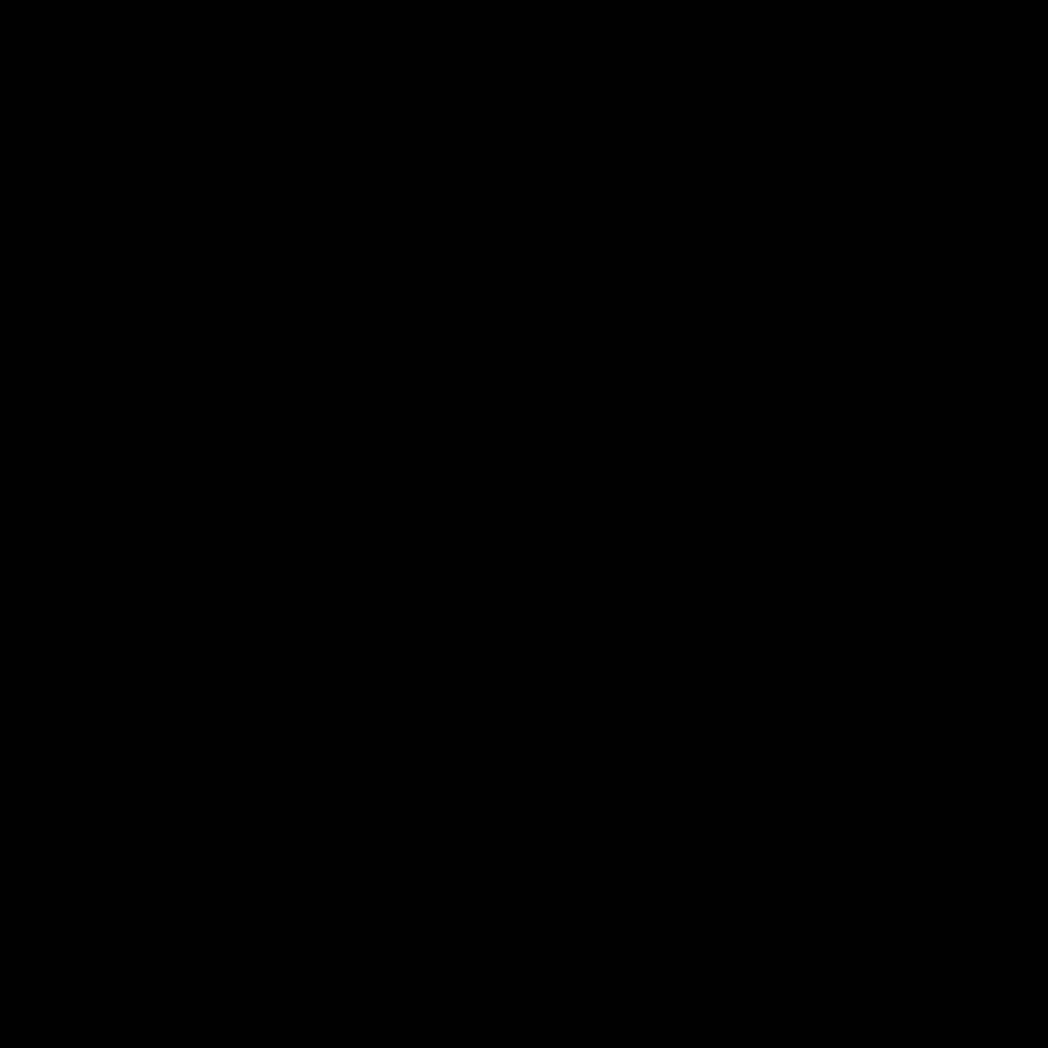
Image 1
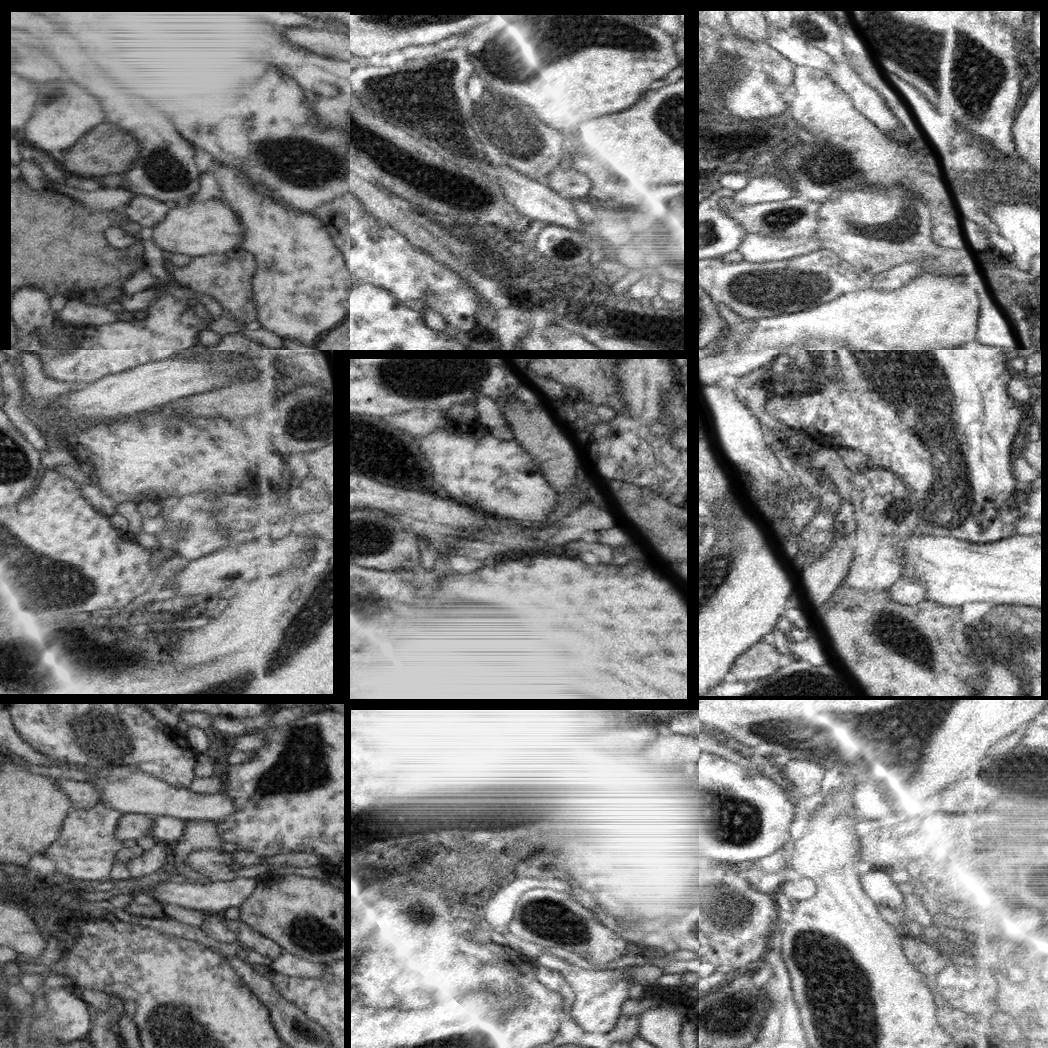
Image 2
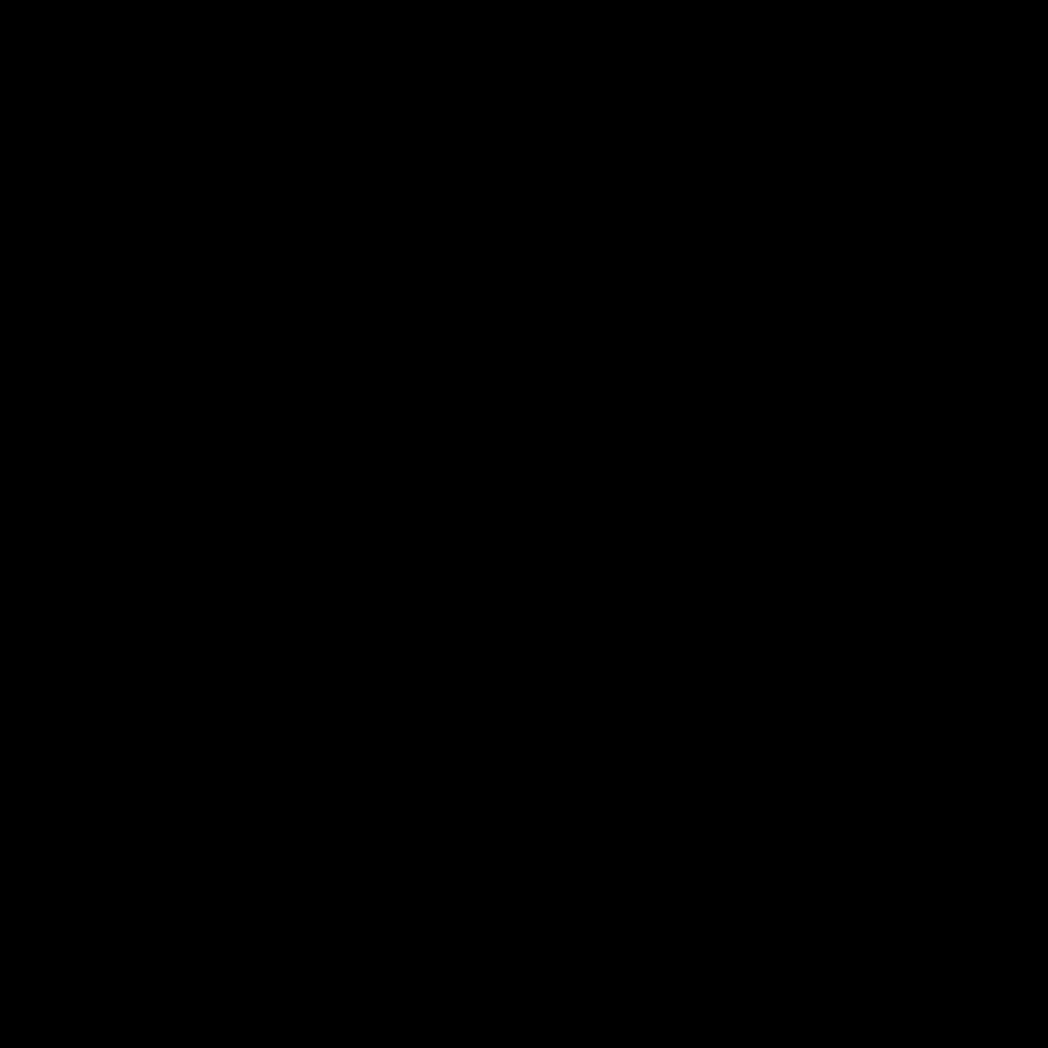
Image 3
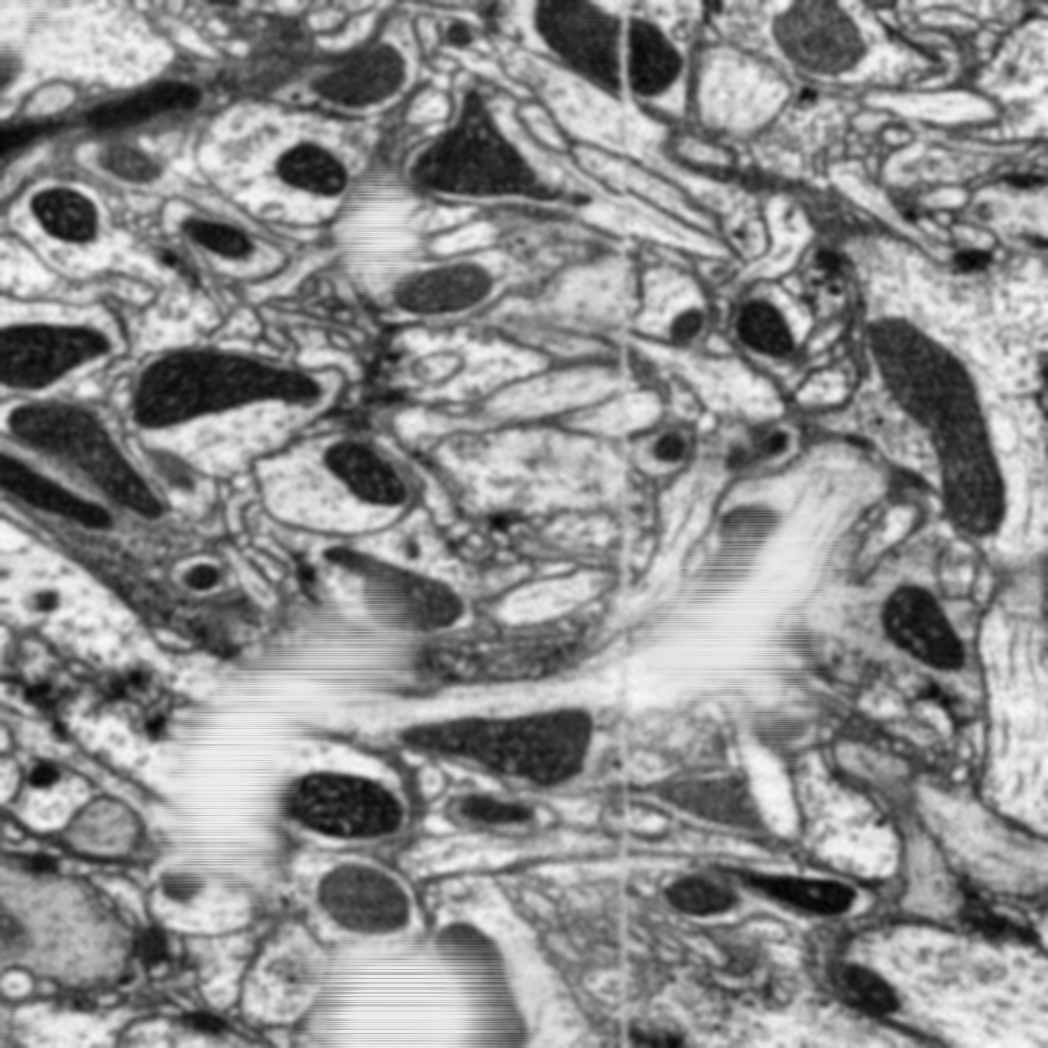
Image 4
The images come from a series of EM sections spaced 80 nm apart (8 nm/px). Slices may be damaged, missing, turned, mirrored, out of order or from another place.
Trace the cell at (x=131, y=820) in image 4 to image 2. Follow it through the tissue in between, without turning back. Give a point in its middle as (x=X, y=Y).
(x=106, y=149)

